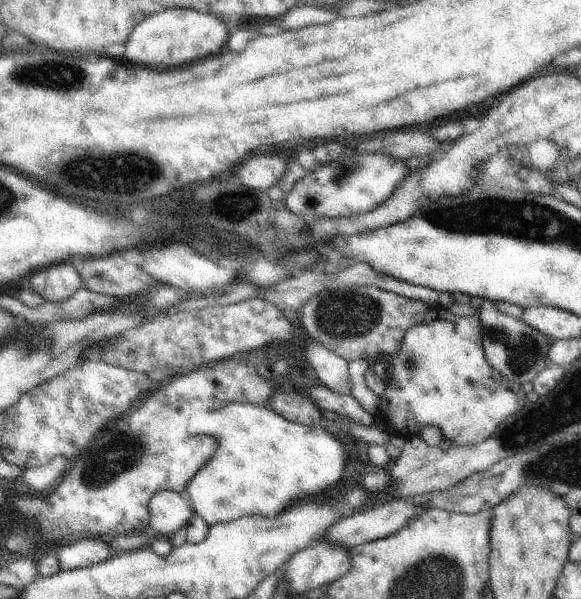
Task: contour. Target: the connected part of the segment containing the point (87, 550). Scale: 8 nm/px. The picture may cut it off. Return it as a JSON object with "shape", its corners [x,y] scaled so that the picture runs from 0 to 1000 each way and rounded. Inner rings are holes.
{"shape":[[[151,896],[95,918],[103,952],[139,952],[167,945],[189,933],[189,913],[181,898]]]}

